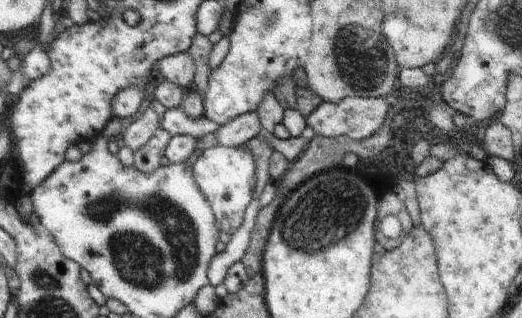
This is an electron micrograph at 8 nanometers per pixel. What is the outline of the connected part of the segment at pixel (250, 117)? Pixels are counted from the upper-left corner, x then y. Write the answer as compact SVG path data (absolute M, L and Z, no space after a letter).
M247 112L240 115L227 123L222 125L219 131L216 131L218 143L229 148L239 148L245 145L248 141L259 137L261 126L261 119L257 116L256 112Z

